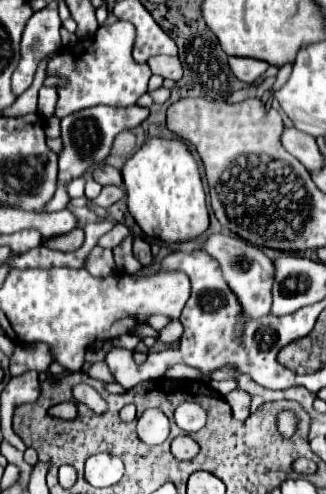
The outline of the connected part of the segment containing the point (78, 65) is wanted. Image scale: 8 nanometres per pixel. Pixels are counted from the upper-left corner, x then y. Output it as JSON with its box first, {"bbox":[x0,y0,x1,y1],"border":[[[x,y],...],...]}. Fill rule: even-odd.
{"bbox":[47,21,151,119],"border":[[[117,21],[109,27],[99,27],[97,35],[91,39],[77,41],[71,47],[65,47],[53,61],[49,61],[47,75],[63,75],[67,77],[67,85],[59,87],[59,101],[55,115],[61,119],[67,113],[95,107],[95,105],[113,105],[113,107],[129,107],[147,91],[147,81],[151,77],[151,69],[147,63],[139,63],[133,59],[133,41],[135,29],[129,21]]]}

